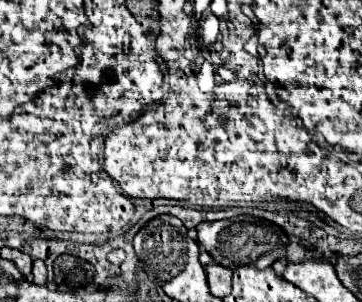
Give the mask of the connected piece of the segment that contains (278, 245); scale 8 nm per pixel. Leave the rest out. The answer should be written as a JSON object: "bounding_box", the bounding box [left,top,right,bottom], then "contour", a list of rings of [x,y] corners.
{"bounding_box":[196,217,288,269],"contour":[[[232,217],[224,221],[214,221],[214,223],[200,223],[196,227],[196,241],[212,255],[212,259],[228,269],[236,269],[240,265],[250,265],[258,269],[270,267],[276,259],[282,259],[286,249],[284,243],[288,237],[284,237],[284,231],[268,223],[264,219],[256,217]]]}

